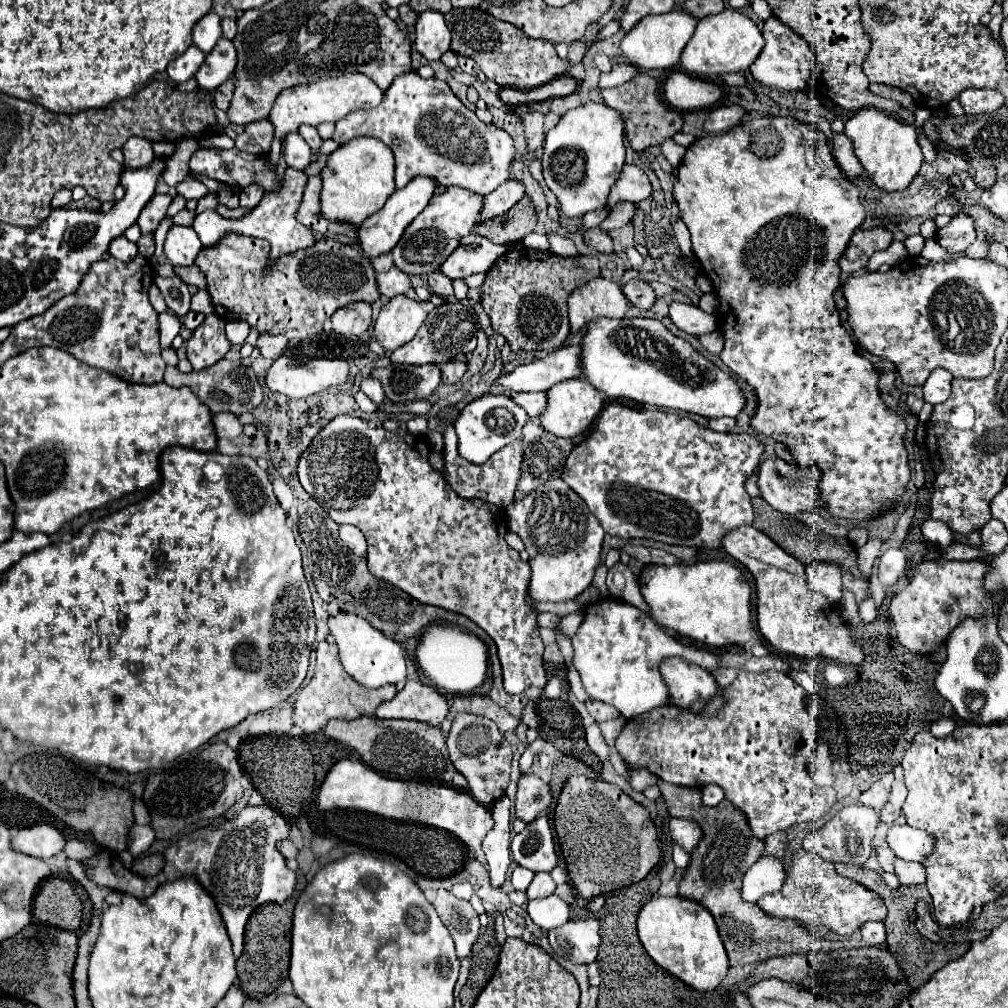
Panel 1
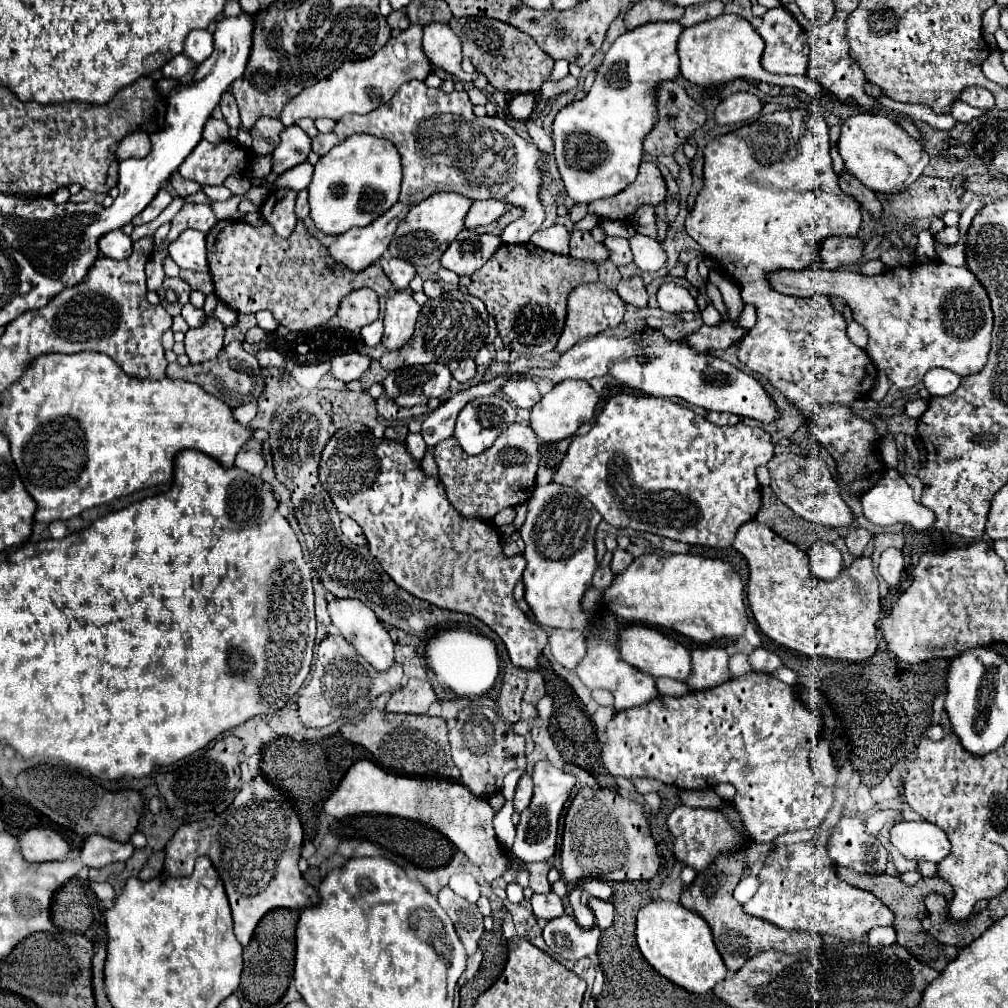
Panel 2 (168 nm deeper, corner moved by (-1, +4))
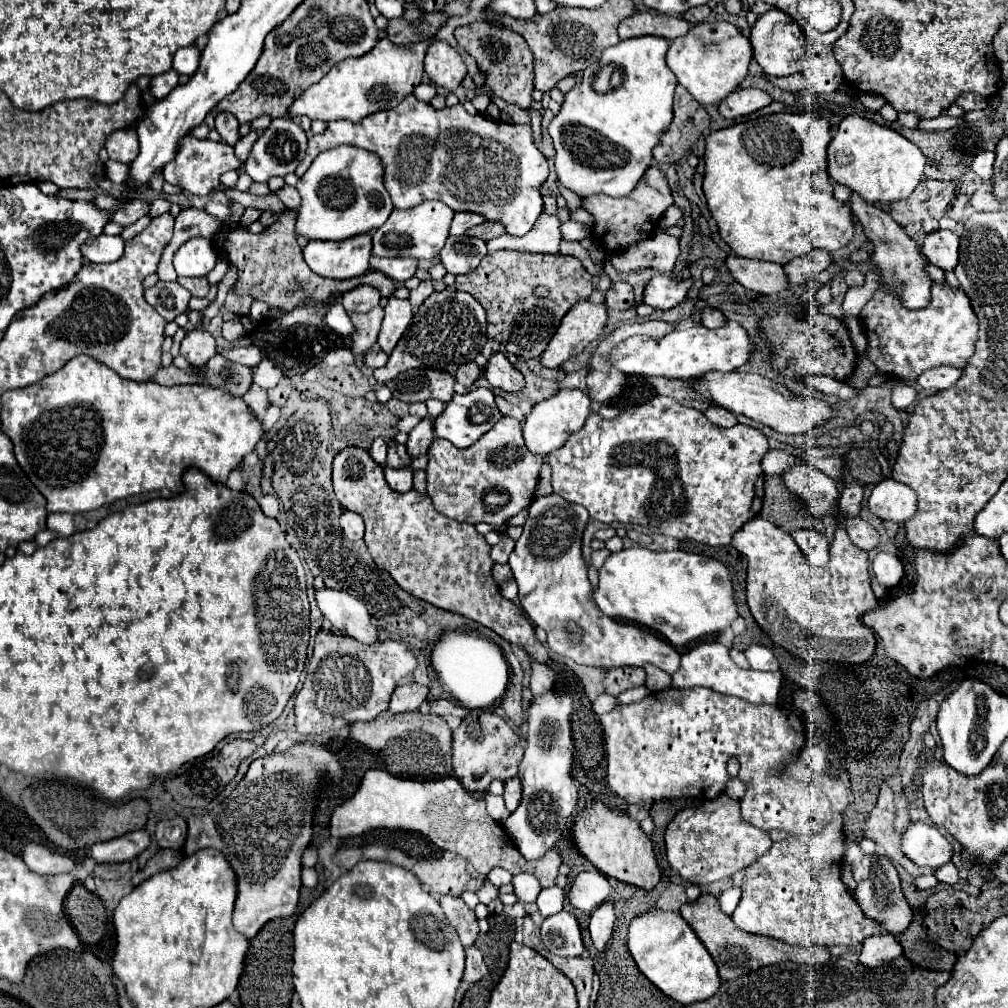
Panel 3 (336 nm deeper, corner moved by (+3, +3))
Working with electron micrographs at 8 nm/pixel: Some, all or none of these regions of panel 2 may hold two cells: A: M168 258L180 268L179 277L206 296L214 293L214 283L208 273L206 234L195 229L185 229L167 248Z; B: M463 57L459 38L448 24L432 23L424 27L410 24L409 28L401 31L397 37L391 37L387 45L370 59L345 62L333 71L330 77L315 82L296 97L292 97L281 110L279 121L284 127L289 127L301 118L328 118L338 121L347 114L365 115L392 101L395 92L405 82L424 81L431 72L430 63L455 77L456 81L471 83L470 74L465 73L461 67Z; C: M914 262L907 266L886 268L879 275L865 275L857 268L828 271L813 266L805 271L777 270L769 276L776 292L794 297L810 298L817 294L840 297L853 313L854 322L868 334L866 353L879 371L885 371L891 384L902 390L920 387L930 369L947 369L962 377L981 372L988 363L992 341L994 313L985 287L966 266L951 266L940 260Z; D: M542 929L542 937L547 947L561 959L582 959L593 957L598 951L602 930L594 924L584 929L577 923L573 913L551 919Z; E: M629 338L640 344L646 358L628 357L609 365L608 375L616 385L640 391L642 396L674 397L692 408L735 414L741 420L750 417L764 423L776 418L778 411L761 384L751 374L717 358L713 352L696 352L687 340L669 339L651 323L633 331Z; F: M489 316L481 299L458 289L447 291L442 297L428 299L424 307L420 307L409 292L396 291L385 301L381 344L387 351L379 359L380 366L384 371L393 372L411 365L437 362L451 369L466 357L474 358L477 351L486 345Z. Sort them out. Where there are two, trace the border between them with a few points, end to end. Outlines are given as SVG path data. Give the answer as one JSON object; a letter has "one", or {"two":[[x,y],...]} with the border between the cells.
{"A":{"two":[[180,270],[190,269],[207,272]]},"B":{"two":[[423,27],[421,29],[421,50],[430,62]]},"C":"one","D":"one","E":"one","F":{"two":[[422,307],[407,342],[399,348],[387,350]]}}

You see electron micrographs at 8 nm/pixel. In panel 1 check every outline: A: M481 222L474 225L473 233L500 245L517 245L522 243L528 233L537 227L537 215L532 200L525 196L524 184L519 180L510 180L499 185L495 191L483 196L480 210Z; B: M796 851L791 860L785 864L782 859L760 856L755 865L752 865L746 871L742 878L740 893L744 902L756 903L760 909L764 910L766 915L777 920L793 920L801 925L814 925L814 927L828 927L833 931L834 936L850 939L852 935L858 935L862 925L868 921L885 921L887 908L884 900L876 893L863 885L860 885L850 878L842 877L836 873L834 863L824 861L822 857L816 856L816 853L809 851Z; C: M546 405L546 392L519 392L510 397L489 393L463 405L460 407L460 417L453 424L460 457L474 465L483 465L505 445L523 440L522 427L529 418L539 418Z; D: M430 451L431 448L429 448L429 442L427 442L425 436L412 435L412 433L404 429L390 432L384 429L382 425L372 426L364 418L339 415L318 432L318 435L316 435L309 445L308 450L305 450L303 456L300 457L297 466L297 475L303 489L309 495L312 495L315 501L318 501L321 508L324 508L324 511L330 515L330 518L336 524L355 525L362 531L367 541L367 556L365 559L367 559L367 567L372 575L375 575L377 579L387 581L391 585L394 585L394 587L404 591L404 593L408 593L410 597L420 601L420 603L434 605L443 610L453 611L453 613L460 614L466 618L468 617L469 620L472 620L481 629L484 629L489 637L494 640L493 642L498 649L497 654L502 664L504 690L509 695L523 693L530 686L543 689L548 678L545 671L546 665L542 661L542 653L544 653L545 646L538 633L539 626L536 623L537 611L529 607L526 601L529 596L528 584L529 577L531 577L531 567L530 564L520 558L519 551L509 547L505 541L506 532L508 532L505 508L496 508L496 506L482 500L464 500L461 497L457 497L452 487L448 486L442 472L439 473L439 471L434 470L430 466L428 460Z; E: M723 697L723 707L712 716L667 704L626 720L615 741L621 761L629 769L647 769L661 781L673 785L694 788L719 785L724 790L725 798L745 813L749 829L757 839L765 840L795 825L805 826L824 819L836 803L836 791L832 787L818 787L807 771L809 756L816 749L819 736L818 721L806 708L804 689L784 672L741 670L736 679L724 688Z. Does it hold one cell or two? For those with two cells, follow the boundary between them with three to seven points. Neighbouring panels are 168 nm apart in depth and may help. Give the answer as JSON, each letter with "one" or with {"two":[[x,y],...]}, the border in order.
{"A":{"two":[[524,196],[504,214],[481,222]]},"B":{"two":[[786,864],[784,866],[784,879],[780,887],[773,892],[763,894],[755,902]]},"C":{"two":[[511,396],[511,399],[529,417]]},"D":"one","E":"one"}

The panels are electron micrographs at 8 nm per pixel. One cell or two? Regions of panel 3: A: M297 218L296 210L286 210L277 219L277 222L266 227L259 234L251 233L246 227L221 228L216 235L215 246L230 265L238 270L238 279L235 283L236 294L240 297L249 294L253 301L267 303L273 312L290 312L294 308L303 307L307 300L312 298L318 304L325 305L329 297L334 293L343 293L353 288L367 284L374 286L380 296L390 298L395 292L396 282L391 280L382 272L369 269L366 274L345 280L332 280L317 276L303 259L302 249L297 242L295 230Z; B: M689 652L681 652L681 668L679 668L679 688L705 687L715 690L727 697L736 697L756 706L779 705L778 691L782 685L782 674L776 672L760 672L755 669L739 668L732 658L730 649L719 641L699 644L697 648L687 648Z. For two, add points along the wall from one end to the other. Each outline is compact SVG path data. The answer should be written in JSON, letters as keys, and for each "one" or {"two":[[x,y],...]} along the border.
{"A":"one","B":"one"}

